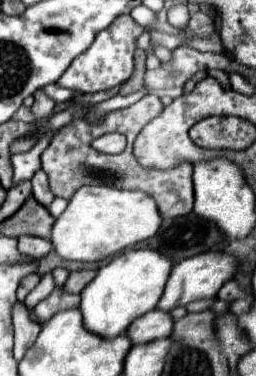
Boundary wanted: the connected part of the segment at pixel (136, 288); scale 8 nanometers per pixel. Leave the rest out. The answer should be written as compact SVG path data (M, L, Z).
M126 249L116 255L108 265L100 267L98 275L82 291L82 317L88 331L100 333L102 337L116 337L128 329L128 325L154 309L164 293L166 281L172 273L174 261L152 249Z

